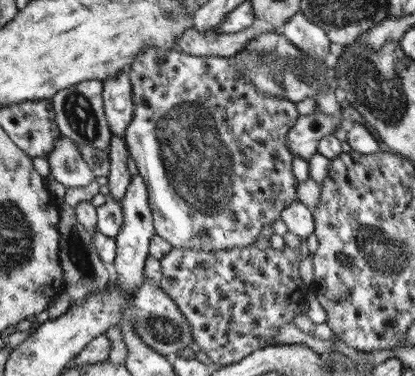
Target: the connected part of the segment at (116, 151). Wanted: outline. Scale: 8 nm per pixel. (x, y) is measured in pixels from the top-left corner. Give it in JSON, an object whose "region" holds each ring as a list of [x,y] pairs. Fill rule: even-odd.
{"region":[[[112,135],[110,137],[108,153],[110,158],[110,172],[107,175],[110,187],[109,199],[120,203],[122,197],[125,195],[127,186],[132,180],[128,169],[129,164],[127,162],[125,140],[121,136]]]}

